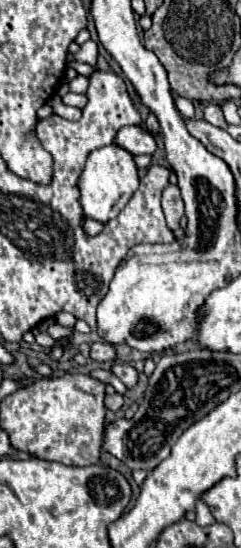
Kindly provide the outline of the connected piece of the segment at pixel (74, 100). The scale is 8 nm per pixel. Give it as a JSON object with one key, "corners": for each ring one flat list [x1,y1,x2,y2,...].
{"corners":[[73,92,67,93,61,99,64,104,73,107,78,107,80,109,84,108,87,102,87,98,85,94,81,95]]}

